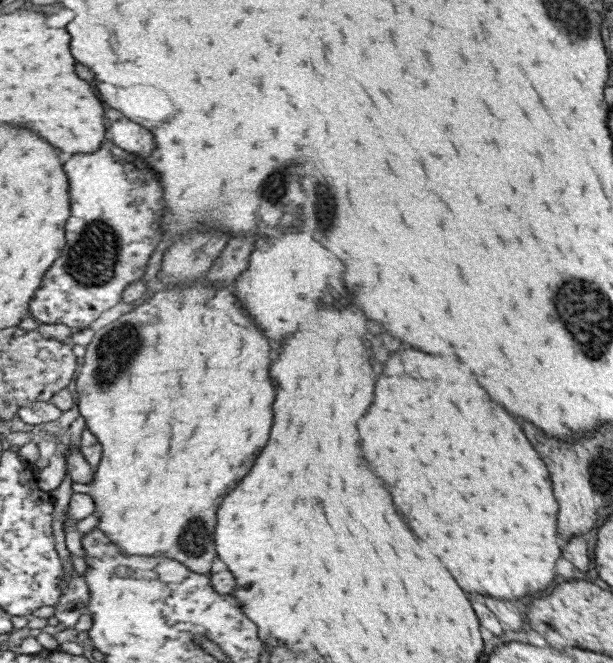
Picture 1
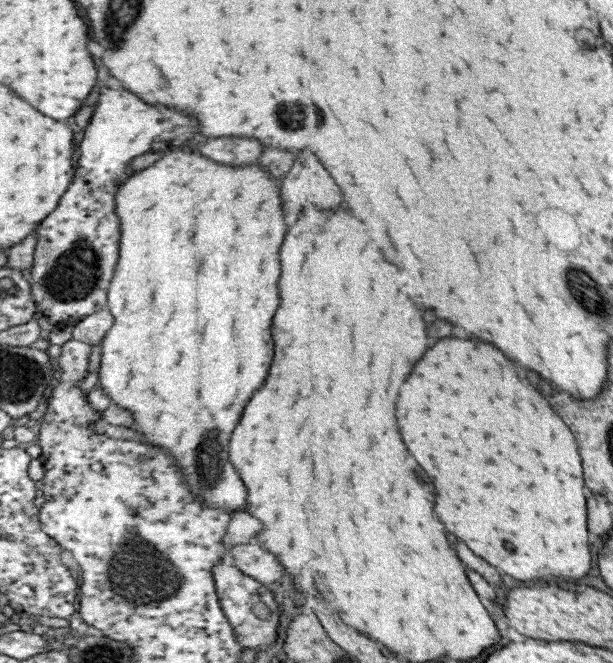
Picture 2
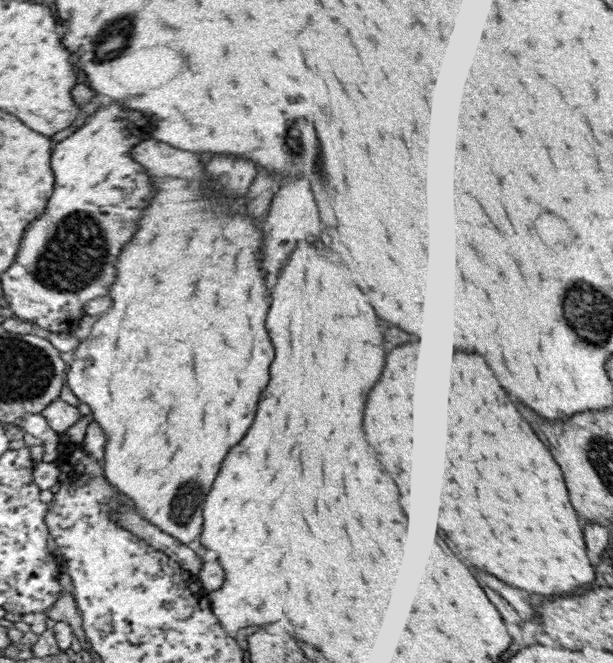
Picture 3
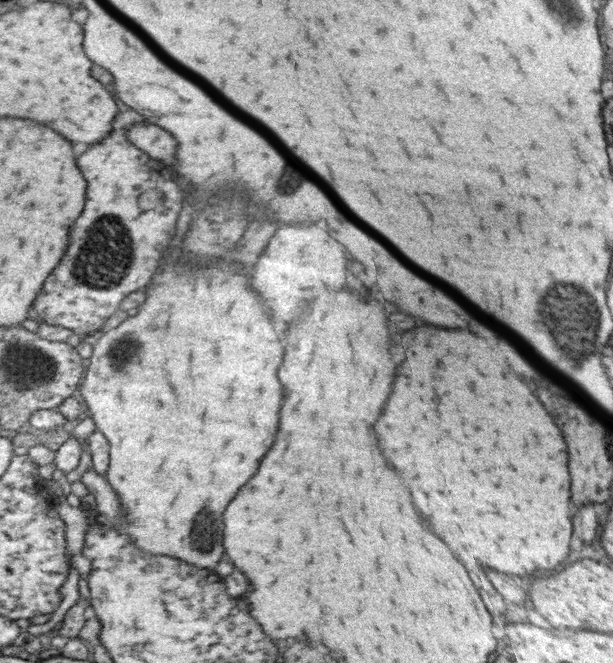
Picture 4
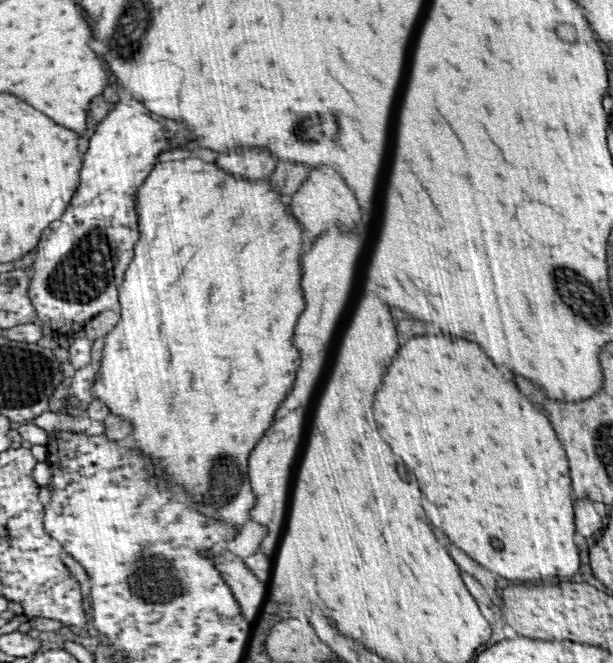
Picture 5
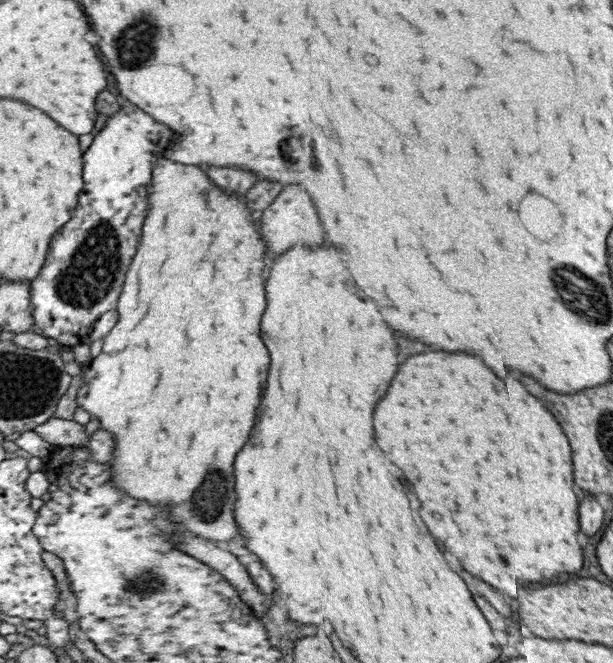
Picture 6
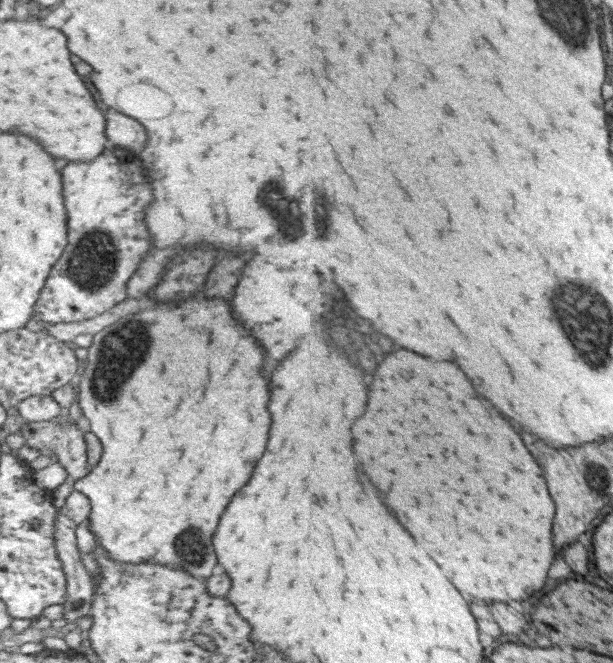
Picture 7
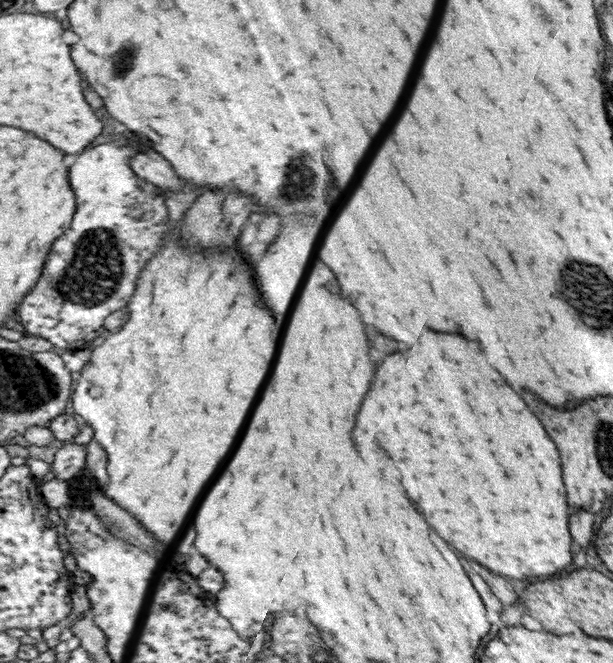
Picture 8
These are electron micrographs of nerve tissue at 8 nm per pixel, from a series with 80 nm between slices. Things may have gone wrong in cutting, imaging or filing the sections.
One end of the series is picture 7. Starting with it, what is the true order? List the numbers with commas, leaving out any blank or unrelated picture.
7, 1, 4, 8, 3, 6, 5, 2

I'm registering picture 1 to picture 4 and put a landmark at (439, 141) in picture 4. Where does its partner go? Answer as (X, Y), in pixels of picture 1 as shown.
(451, 140)

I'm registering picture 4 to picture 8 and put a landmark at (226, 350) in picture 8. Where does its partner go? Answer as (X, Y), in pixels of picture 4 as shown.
(230, 338)

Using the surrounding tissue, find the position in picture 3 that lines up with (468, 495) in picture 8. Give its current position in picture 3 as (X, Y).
(480, 515)

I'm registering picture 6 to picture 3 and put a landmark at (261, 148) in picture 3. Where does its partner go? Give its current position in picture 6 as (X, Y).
(256, 169)

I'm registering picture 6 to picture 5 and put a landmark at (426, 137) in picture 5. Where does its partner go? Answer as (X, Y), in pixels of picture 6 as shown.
(441, 159)

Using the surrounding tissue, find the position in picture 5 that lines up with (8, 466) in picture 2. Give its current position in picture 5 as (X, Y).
(11, 467)

